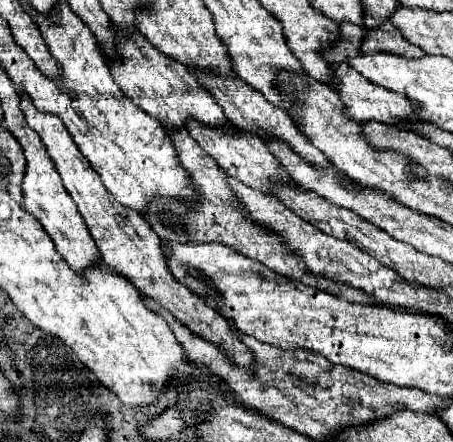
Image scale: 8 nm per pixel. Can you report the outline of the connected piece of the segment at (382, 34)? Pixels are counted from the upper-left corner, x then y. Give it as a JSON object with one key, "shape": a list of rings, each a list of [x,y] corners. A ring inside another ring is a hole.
{"shape":[[[380,25],[380,29],[370,29],[368,37],[362,43],[362,51],[364,53],[386,51],[386,53],[398,53],[400,57],[424,57],[426,55],[422,53],[422,49],[402,39],[398,29],[394,29],[392,25]]]}

